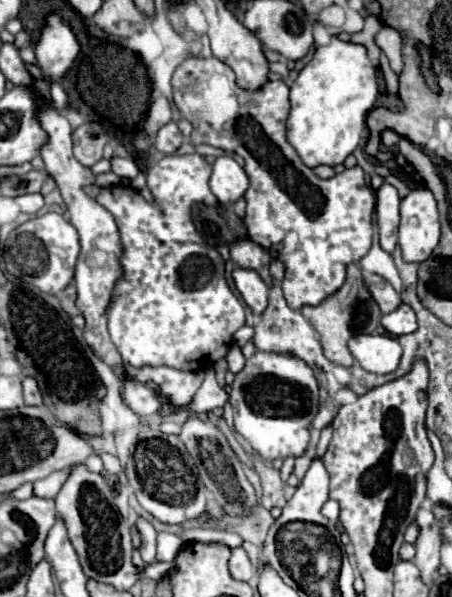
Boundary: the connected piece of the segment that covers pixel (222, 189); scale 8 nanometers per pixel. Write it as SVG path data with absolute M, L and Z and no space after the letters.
M230 155L218 157L214 161L210 189L218 197L220 205L232 207L238 199L244 197L248 187L250 187L250 179L246 171Z

